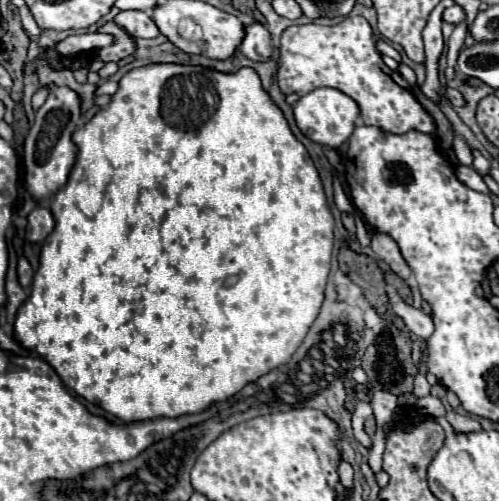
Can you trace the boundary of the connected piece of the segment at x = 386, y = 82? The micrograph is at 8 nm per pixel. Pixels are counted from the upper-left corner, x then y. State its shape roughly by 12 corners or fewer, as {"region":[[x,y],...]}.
{"region":[[362,16],[286,28],[282,94],[336,88],[364,124],[432,134]]}

